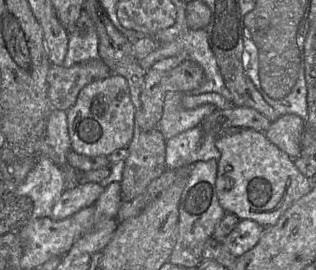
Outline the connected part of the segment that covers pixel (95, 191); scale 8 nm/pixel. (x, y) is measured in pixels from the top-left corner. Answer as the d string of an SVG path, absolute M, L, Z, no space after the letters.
M82 181L75 187L68 187L54 204L49 218L63 220L94 205L104 189L100 183L87 181Z

